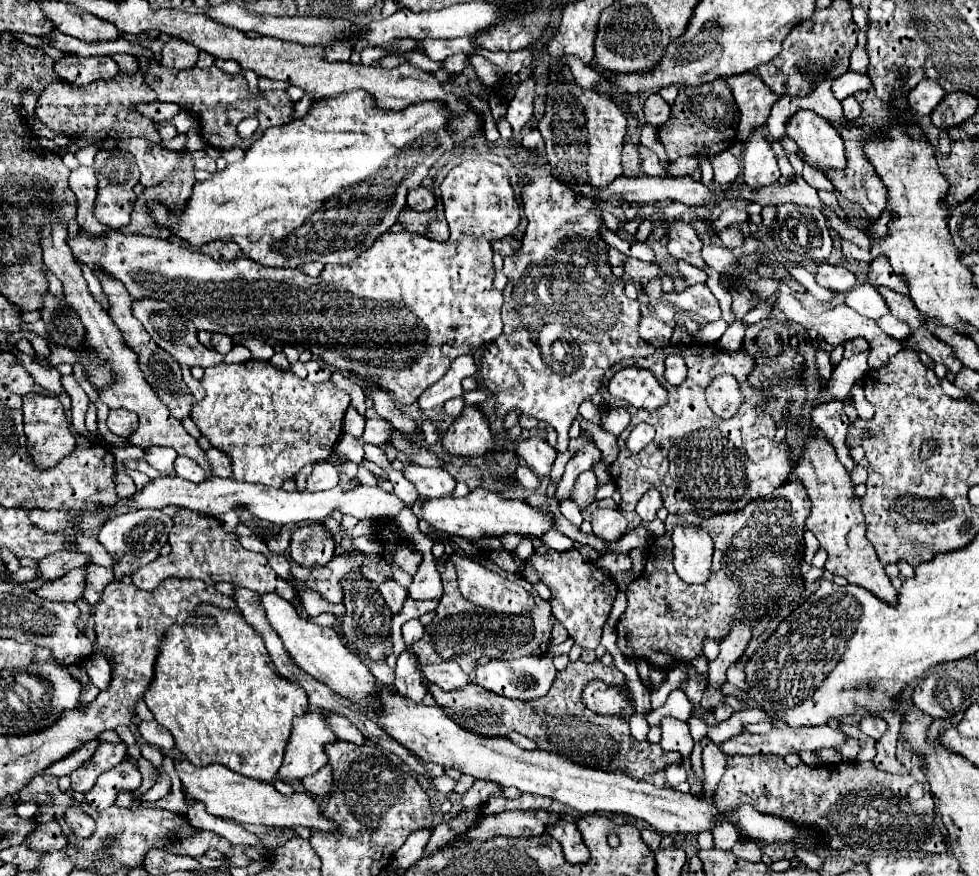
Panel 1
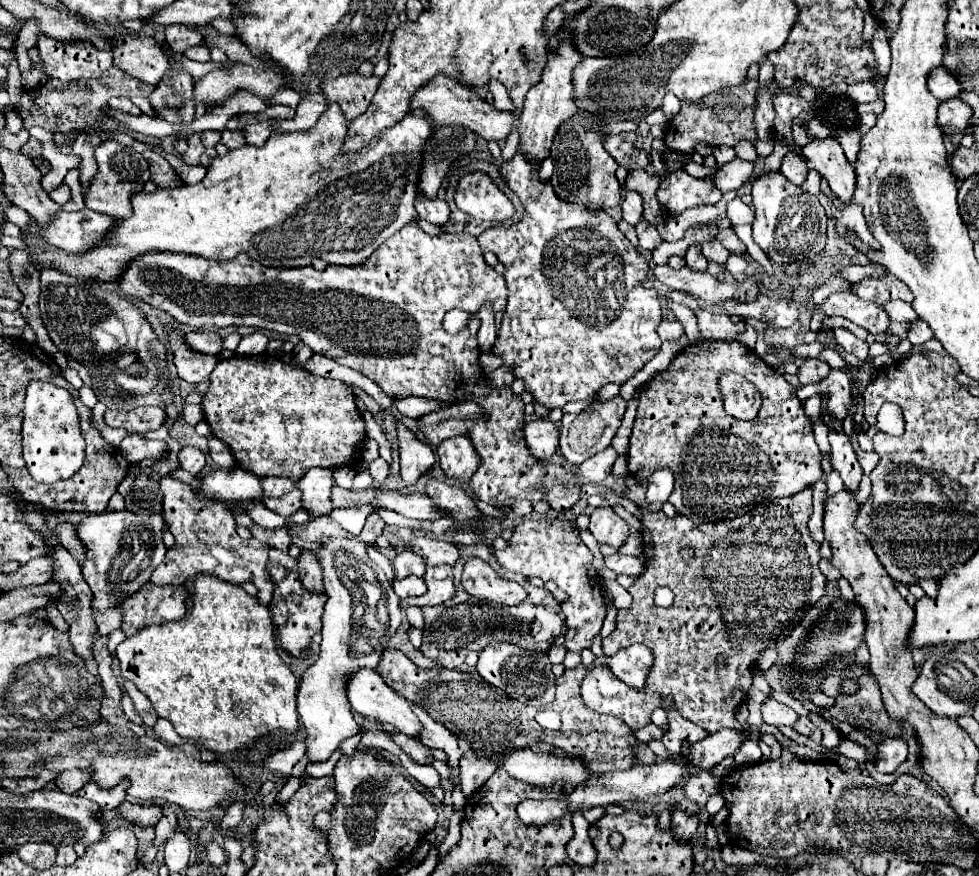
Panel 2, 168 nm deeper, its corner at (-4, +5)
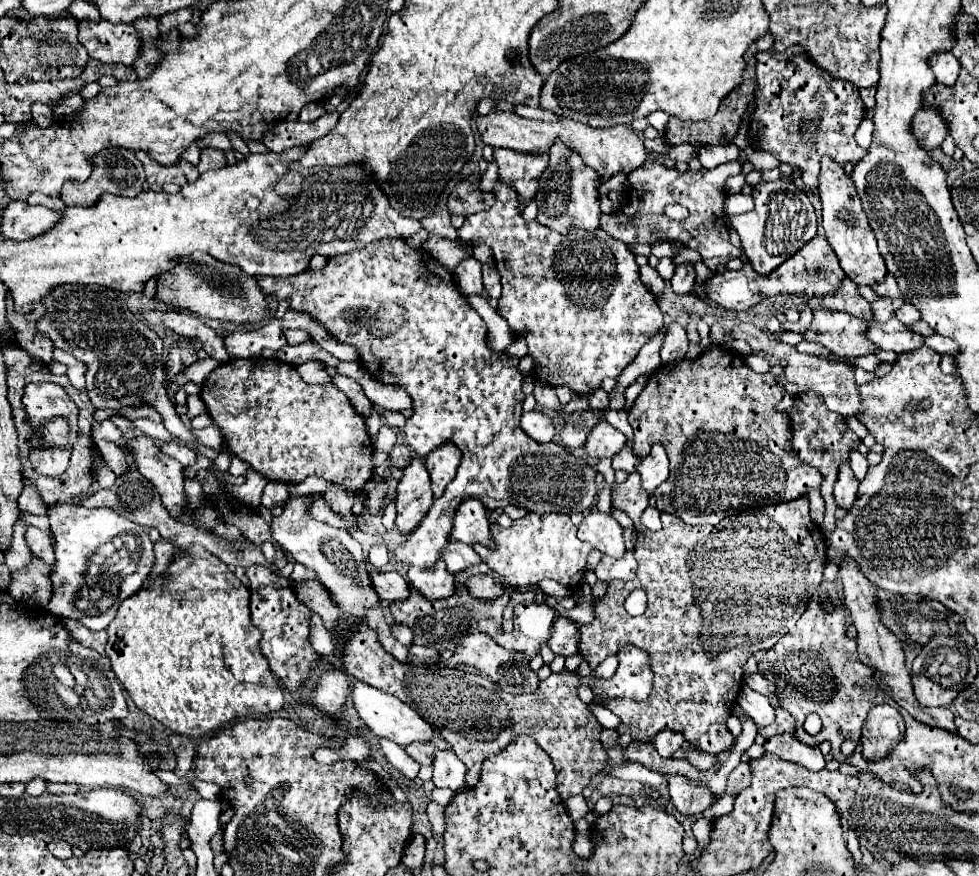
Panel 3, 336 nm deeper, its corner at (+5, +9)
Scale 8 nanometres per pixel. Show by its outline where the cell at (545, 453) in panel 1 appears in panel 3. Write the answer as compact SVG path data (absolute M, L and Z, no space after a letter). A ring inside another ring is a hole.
M533 409L529 413L523 413L521 417L521 429L535 441L541 441L541 443L547 443L553 439L555 435L555 425L553 425L553 419L541 411L541 409Z

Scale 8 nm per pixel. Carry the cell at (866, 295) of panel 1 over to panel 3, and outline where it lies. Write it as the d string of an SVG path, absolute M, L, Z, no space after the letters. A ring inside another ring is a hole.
M905 303L899 311L897 311L897 315L895 315L903 325L907 325L907 327L911 327L913 323L917 323L921 317L919 317L919 311L911 305L911 303Z

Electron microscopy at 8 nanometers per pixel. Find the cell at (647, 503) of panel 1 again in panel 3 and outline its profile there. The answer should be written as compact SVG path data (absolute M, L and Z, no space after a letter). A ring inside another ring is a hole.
M655 443L651 447L651 453L645 459L641 459L641 463L637 467L637 473L641 475L643 487L649 493L653 493L669 477L669 459L667 459L665 447Z

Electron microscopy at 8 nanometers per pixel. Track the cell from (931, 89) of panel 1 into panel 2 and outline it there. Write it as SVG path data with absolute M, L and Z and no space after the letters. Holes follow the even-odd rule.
M936 67L928 75L928 91L940 101L956 97L960 93L960 89L962 89L960 83L944 67Z

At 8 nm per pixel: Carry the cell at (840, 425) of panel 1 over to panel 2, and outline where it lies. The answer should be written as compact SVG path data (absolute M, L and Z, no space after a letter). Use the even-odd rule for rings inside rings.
M830 429L830 445L832 445L832 467L840 473L844 487L856 491L864 473L848 435L844 431Z

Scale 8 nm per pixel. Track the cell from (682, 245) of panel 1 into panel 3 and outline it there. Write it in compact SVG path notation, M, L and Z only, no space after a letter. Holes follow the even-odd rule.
M679 265L675 269L675 275L671 279L671 289L673 293L677 295L685 295L693 289L693 283L695 283L695 271L693 271L693 265Z

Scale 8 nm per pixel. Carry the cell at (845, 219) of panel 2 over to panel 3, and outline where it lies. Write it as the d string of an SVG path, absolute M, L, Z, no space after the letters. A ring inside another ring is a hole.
M831 157L821 159L821 175L819 175L819 195L823 203L823 229L825 235L835 249L839 263L847 277L855 281L857 285L869 285L881 283L887 275L887 267L883 263L883 257L877 249L875 233L869 225L869 219L861 207L861 201L857 197L857 189L853 181L845 175L843 167L837 165Z

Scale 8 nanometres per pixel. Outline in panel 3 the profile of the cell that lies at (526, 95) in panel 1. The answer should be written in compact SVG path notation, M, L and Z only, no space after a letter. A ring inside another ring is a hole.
M495 181L495 199L491 209L467 217L459 229L459 237L463 243L485 243L491 247L503 285L497 313L507 319L513 333L529 329L525 339L529 355L533 355L537 365L535 375L553 387L567 385L577 395L589 395L601 387L605 377L619 377L619 373L637 357L639 349L663 325L663 313L657 307L657 299L641 283L631 249L609 233L601 229L573 229L569 235L561 235L537 221L527 225L519 215L517 193L501 181Z

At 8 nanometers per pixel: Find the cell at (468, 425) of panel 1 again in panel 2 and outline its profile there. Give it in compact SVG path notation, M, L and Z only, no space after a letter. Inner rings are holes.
M466 435L450 437L438 445L440 467L446 471L448 477L456 477L460 483L470 481L472 473L480 467L480 455L472 447L472 439Z

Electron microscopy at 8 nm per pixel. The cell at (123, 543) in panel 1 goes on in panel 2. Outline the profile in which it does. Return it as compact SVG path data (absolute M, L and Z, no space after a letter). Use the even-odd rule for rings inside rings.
M112 511L84 517L78 523L78 537L82 545L88 549L86 563L82 565L82 575L88 581L94 601L94 621L98 625L100 635L108 635L112 629L118 629L122 623L122 615L114 609L120 599L138 591L144 583L148 583L152 571L164 561L166 547L162 541L166 521L160 513L132 513L132 511Z

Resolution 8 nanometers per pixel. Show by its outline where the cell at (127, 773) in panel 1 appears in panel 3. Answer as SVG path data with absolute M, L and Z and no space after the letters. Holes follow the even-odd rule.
M47 783L47 793L61 795L61 793L77 793L79 785L75 783Z

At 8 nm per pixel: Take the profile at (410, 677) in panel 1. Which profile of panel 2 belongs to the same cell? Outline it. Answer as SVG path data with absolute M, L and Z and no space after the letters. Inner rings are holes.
M414 703L412 713L416 713L420 723L424 725L424 729L420 731L420 741L426 747L438 747L438 749L444 749L448 753L448 765L454 769L452 783L456 785L460 781L460 777L458 777L458 759L462 757L462 745L458 743L458 737L452 731L448 731L446 727L442 727L438 721L434 721L424 709L420 709L420 705Z

